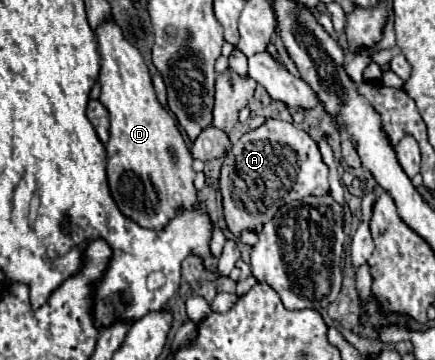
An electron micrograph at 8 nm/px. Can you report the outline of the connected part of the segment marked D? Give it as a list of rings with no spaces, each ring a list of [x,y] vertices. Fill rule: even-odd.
[[[109,19],[95,29],[101,55],[101,97],[111,115],[111,135],[107,149],[107,181],[119,211],[141,227],[163,229],[171,217],[197,201],[193,187],[193,157],[177,129],[171,113],[159,103],[149,69],[125,37],[121,27]]]

